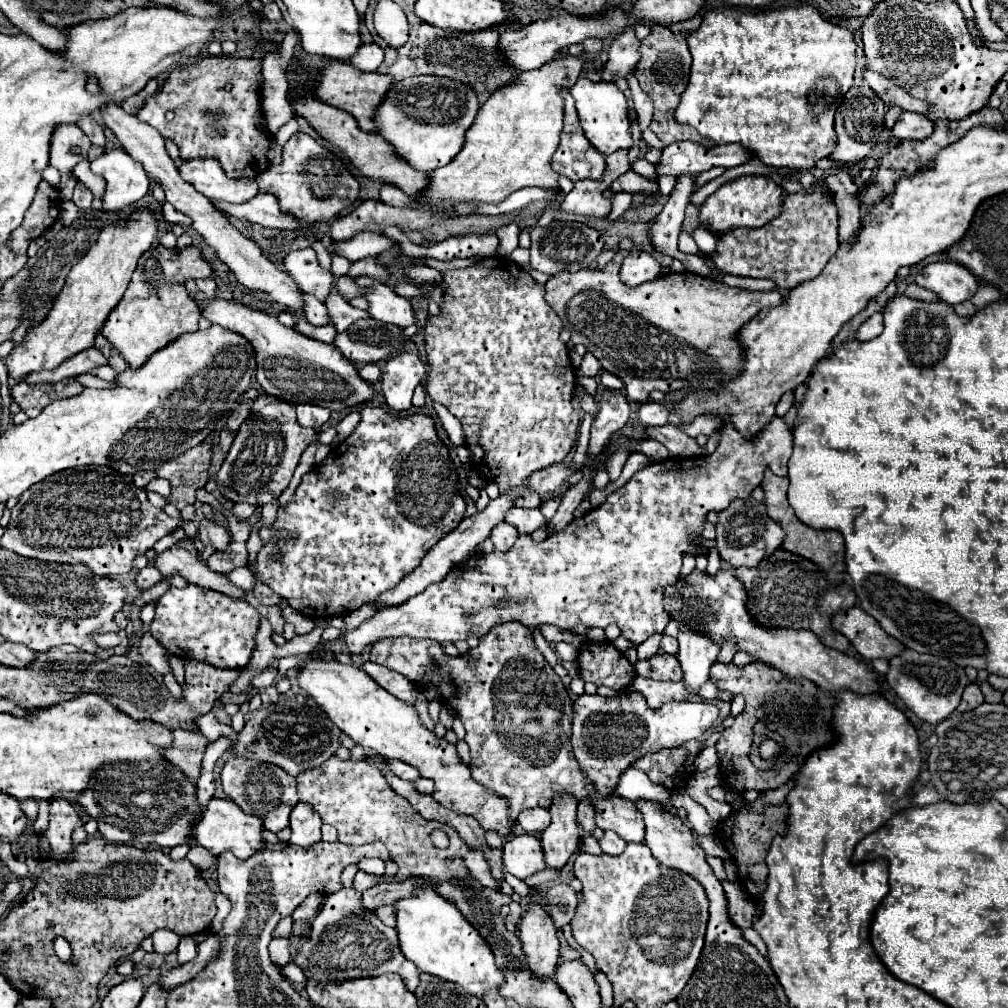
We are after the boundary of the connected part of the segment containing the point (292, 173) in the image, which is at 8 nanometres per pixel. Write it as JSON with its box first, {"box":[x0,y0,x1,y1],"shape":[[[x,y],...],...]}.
{"box":[256,132,360,224],"shape":[[[296,132],[286,142],[286,146],[282,148],[282,164],[270,166],[266,172],[258,174],[256,180],[260,180],[262,192],[270,192],[280,200],[280,208],[284,212],[290,212],[298,220],[314,224],[330,222],[340,214],[340,210],[352,206],[358,200],[360,190],[358,180],[346,170],[344,162],[304,132]]]}

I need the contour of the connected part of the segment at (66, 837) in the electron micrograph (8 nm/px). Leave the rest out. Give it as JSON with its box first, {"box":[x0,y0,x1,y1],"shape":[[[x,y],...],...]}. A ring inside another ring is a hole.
{"box":[40,800,82,854],"shape":[[[52,800],[50,804],[50,826],[48,830],[40,836],[40,848],[42,852],[48,854],[68,854],[72,850],[72,840],[70,834],[74,828],[82,826],[78,808],[68,802],[68,800]]]}

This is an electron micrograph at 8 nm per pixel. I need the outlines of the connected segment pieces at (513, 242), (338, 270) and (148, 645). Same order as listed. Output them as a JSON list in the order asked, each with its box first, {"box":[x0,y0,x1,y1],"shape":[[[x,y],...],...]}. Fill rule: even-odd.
[{"box":[496,222,520,256],"shape":[[[514,222],[508,224],[508,226],[498,228],[498,230],[496,230],[496,236],[498,236],[498,240],[500,240],[500,244],[498,244],[498,254],[510,256],[512,250],[518,248],[518,234],[520,234],[520,228],[518,228],[518,224],[514,224]]]},{"box":[330,253,351,278],"shape":[[[330,253],[330,257],[332,260],[331,272],[334,277],[339,278],[343,275],[346,275],[351,266],[351,262],[342,256],[332,253]]]},{"box":[138,632,172,674],"shape":[[[146,632],[146,634],[140,638],[138,650],[140,650],[142,658],[144,658],[156,672],[166,674],[168,670],[172,670],[170,664],[168,664],[168,658],[166,658],[166,650],[160,646],[160,642],[158,642],[150,632]]]}]

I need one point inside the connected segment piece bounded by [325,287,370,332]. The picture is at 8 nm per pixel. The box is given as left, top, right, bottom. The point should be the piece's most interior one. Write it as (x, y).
(342, 313)

